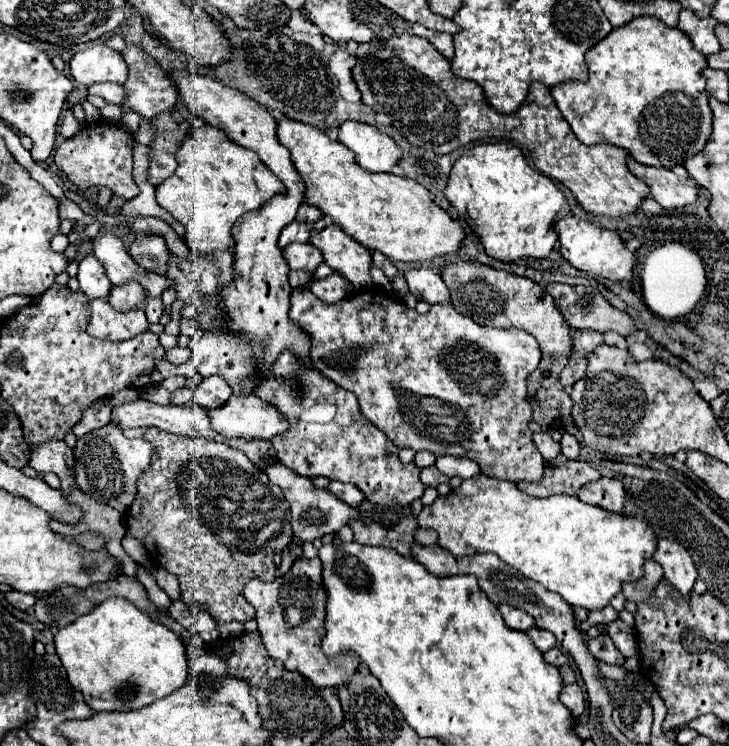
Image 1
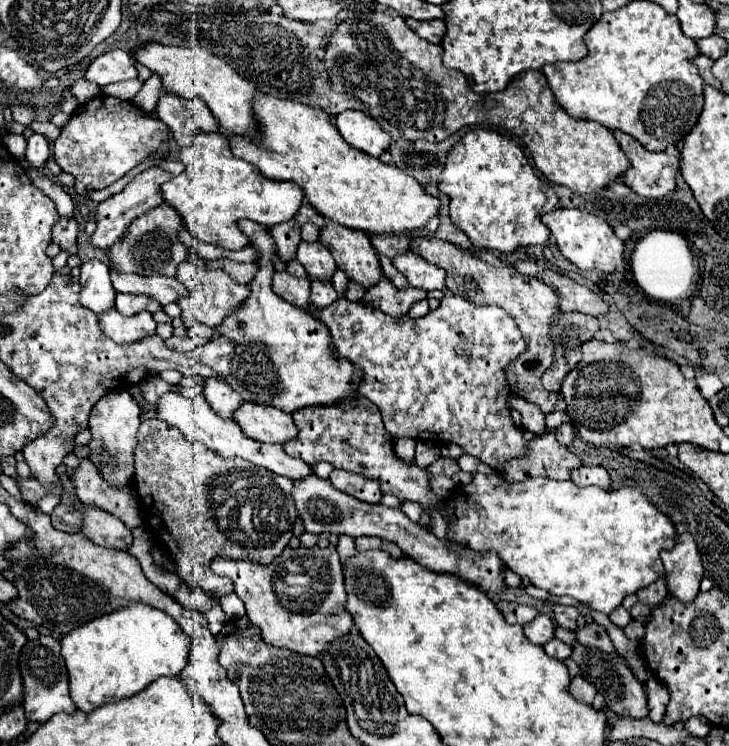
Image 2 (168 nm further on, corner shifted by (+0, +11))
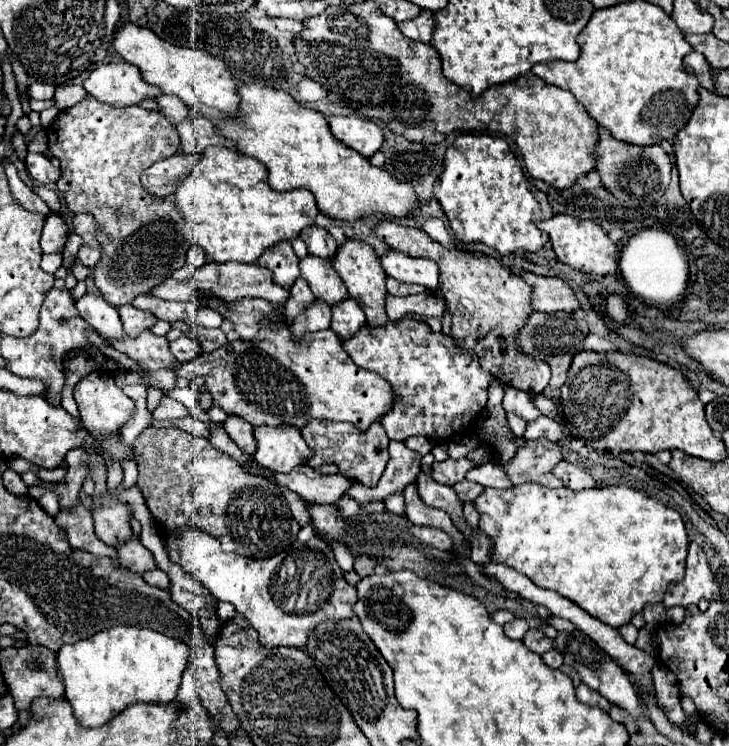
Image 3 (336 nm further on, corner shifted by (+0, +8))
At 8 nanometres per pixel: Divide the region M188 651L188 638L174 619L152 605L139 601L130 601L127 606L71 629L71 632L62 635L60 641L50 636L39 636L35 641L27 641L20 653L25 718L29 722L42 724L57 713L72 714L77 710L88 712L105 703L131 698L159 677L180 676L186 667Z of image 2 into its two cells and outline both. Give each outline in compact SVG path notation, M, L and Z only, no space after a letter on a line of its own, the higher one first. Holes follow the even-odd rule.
M130 601L127 606L101 617L95 617L71 629L71 632L62 635L60 643L71 697L78 710L86 712L105 703L117 703L117 701L131 698L159 677L180 676L181 671L186 667L189 651L188 638L184 636L174 619L152 605L139 601Z
M39 636L35 641L27 641L20 653L19 668L25 688L22 702L25 718L28 721L45 723L57 713L72 714L78 707L71 697L65 660L61 656L60 641L50 636Z

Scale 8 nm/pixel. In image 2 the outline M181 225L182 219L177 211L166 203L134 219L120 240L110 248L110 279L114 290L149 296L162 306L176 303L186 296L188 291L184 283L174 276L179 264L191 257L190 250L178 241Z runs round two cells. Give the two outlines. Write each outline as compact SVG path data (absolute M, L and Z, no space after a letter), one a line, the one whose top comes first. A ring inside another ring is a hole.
M162 203L150 209L134 219L120 240L111 246L109 266L139 275L174 276L179 264L191 257L190 250L178 241L181 225L182 219L171 205Z
M111 267L110 279L116 292L149 296L162 306L176 303L188 293L184 283L175 276L139 275Z

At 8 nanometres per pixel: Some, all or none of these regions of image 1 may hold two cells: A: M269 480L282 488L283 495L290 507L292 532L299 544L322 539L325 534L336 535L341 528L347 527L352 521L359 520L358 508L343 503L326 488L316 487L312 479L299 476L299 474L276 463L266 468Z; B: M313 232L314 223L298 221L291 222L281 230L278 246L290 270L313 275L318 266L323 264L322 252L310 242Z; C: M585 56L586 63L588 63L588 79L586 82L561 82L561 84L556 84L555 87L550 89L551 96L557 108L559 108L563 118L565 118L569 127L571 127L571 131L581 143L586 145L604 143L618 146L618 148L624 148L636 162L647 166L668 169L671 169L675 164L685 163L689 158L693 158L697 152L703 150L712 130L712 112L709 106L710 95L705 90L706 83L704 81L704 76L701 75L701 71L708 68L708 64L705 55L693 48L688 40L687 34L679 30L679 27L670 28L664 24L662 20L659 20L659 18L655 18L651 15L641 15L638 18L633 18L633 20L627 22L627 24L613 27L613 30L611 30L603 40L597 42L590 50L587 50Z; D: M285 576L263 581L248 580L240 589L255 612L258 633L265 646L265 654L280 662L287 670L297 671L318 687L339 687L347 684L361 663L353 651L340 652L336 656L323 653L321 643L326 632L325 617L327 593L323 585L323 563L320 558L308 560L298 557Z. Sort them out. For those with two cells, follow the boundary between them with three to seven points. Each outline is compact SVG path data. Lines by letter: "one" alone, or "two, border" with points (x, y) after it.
A: one
B: two, border (309, 242), (294, 241), (282, 249)
C: one
D: one

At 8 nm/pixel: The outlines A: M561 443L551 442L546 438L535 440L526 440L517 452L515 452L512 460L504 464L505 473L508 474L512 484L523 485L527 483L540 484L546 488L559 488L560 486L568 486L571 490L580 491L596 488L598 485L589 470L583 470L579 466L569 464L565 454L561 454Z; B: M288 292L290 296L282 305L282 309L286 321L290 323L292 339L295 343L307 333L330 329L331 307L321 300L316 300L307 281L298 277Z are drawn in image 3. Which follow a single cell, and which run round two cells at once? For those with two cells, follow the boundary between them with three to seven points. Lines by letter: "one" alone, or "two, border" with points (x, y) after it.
A: two, border (565, 458), (561, 459), (551, 470), (564, 484)
B: two, border (315, 300), (302, 311), (291, 323)

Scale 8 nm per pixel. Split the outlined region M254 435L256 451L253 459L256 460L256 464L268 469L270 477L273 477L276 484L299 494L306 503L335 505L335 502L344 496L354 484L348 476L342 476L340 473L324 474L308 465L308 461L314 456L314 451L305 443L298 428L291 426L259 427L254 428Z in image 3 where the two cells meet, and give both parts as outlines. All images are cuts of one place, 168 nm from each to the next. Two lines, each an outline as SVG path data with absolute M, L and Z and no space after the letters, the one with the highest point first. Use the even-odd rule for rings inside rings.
M267 426L254 428L258 466L280 474L303 467L314 456L298 428Z
M311 465L295 468L287 474L270 471L276 484L285 486L292 492L299 494L306 503L335 505L344 496L354 481L342 474L328 475L320 472Z

